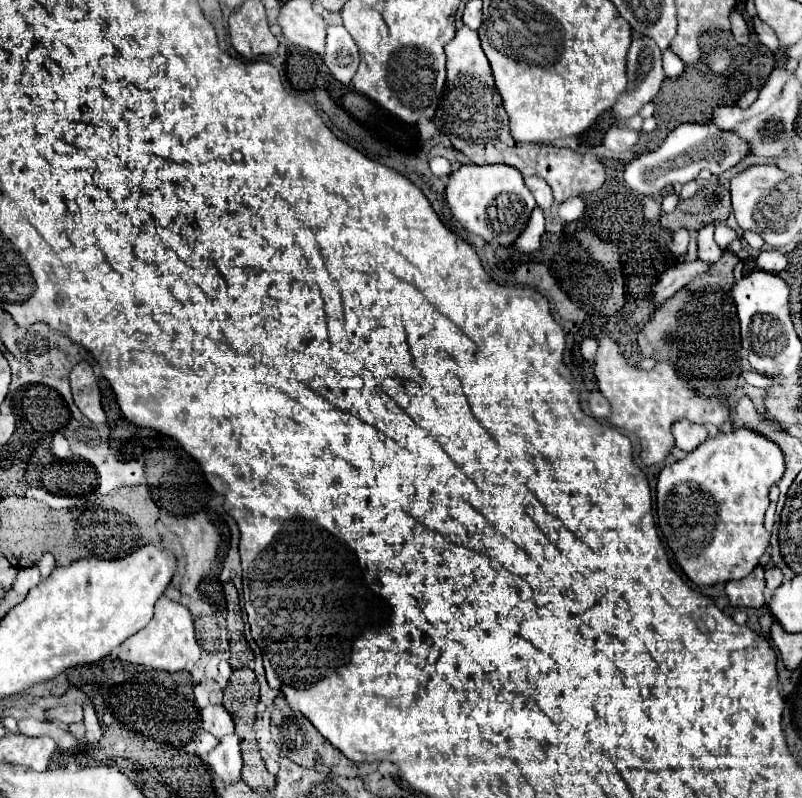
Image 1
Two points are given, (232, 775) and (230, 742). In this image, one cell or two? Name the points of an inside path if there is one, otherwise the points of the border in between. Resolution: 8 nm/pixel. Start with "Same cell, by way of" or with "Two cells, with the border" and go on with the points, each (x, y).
Same cell, by way of (232, 759)

